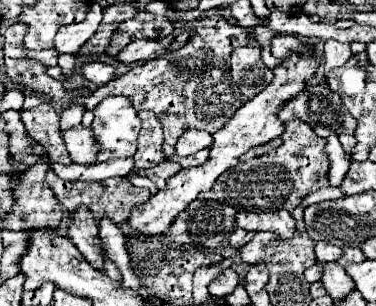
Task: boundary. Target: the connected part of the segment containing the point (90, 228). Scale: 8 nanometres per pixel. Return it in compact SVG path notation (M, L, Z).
M80 207L72 215L72 223L68 229L68 237L84 255L84 259L98 271L104 267L104 251L98 235L98 225L86 207Z

